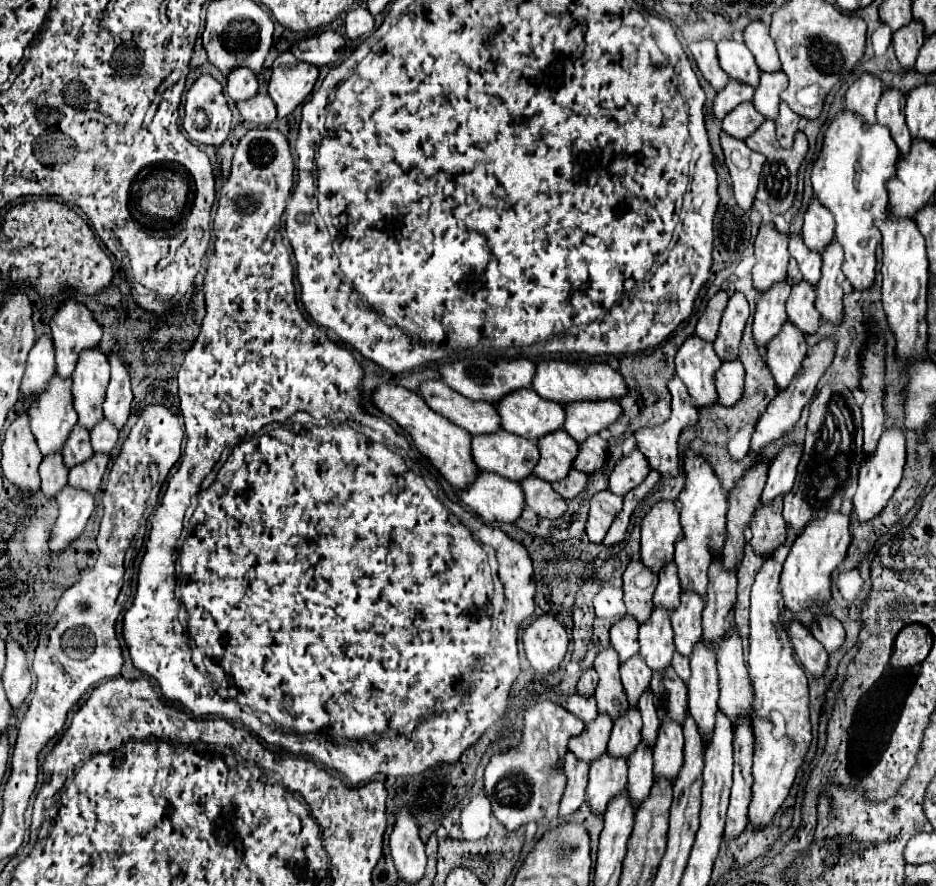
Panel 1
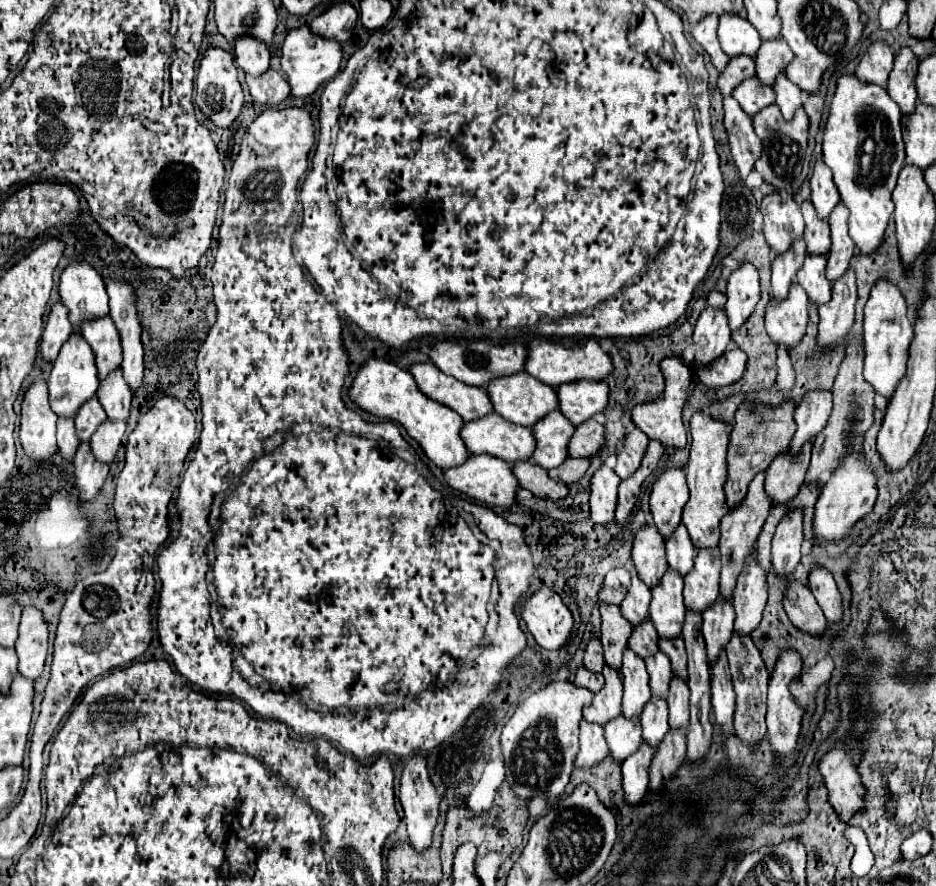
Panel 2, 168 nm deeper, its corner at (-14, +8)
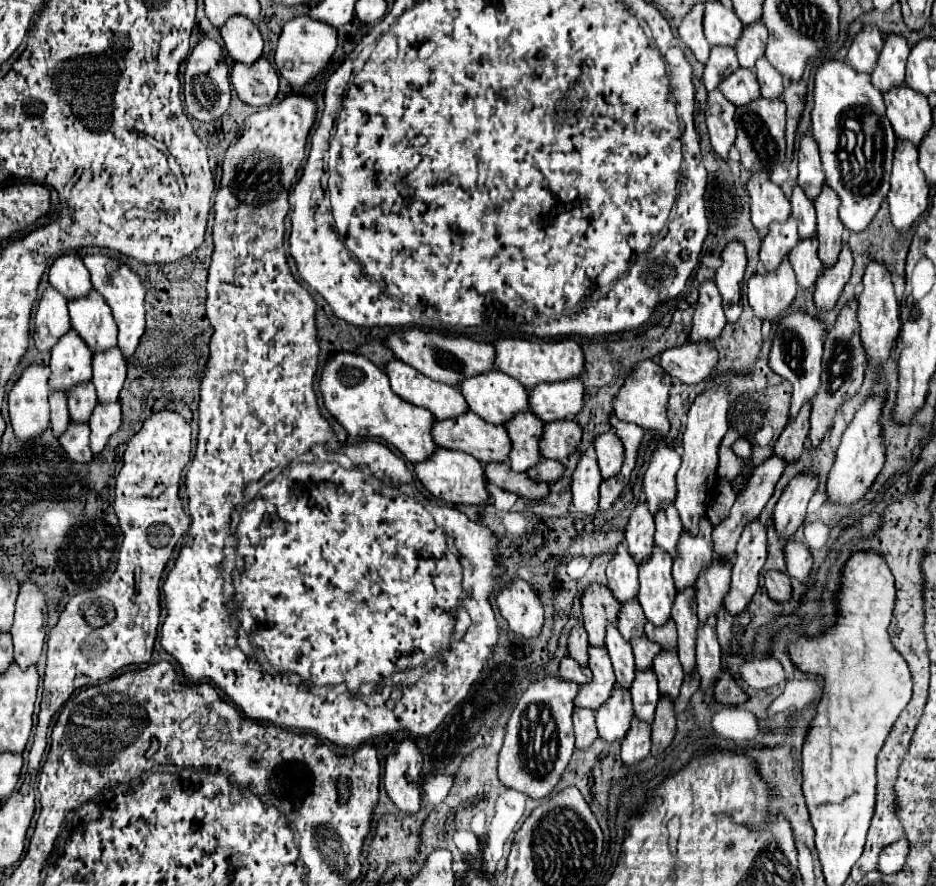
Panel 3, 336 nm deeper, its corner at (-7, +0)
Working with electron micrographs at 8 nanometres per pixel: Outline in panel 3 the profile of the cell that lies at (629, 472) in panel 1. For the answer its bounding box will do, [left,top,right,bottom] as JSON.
[595,432,625,478]

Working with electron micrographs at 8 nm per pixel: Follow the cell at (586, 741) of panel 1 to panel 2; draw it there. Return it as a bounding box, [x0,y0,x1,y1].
[584,666,622,722]

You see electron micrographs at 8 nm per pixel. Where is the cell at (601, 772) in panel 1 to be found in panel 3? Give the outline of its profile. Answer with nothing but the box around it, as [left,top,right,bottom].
[597,686,633,744]

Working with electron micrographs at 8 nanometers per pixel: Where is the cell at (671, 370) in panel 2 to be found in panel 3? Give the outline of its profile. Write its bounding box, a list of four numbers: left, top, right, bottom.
[615,360,671,438]

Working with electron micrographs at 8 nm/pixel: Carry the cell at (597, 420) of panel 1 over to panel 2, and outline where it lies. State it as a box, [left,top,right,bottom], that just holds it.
[556,382,608,424]

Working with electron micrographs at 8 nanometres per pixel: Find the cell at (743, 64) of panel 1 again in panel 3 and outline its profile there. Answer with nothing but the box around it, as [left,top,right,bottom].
[705,2,743,46]

